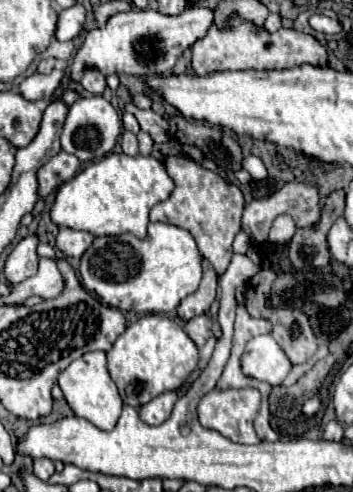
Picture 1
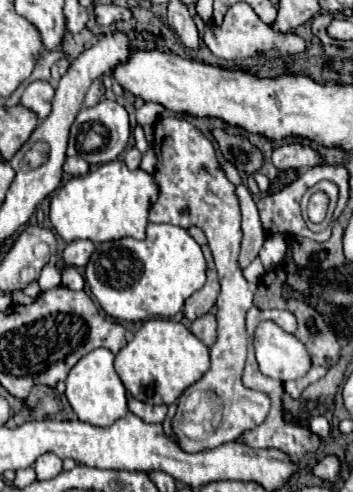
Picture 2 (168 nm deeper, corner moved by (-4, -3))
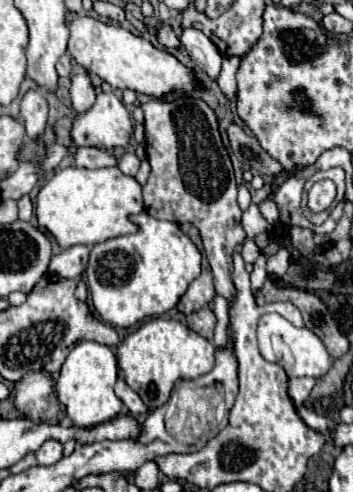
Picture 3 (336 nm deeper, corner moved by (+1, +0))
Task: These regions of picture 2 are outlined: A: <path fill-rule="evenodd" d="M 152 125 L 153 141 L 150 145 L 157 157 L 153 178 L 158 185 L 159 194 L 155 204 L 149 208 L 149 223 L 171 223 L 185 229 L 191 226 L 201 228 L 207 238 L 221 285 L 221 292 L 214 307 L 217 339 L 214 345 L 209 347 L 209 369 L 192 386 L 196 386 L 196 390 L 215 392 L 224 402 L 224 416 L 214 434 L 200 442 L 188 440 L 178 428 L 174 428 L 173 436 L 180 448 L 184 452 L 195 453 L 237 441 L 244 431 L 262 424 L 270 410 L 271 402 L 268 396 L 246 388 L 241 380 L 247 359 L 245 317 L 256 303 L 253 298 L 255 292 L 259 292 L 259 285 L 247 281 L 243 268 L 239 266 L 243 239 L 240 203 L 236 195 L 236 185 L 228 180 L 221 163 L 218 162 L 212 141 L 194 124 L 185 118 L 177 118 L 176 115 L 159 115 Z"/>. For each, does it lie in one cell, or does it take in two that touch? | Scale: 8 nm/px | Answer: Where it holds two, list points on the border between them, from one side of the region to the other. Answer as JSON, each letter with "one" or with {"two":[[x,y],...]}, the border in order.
{"A":"one"}

